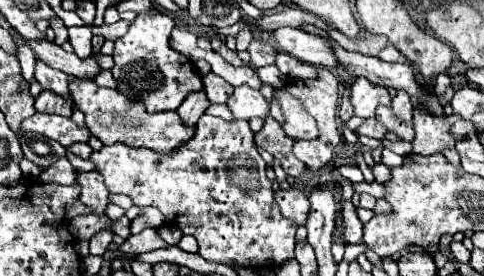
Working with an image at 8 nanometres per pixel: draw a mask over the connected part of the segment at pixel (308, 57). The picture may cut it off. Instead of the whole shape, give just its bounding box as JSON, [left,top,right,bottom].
[273,26,337,68]

